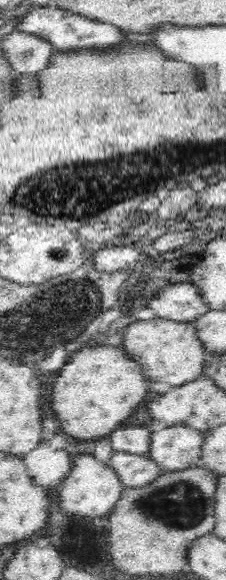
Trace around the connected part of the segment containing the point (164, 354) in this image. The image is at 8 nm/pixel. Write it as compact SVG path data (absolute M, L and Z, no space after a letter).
M162 318L134 321L120 329L123 334L122 348L140 364L142 374L148 382L160 382L171 387L192 382L203 376L205 350L197 340L192 322L174 322Z

